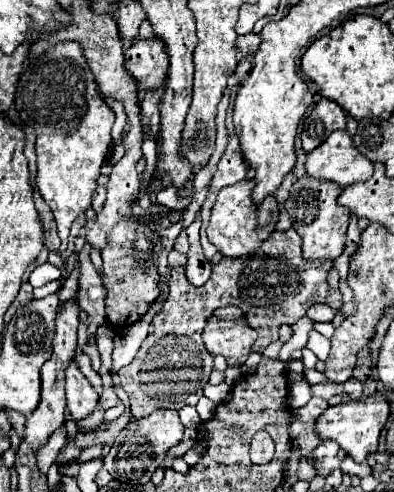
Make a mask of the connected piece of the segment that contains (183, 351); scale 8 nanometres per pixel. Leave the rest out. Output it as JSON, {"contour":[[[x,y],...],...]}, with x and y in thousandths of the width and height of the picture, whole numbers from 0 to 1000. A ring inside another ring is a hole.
{"contour":[[[736,463],[726,472],[690,472],[685,484],[650,512],[624,516],[619,524],[563,524],[553,537],[538,541],[538,561],[523,573],[523,581],[508,581],[508,585],[492,585],[472,569],[467,516],[437,508],[426,516],[426,537],[437,545],[437,565],[431,565],[431,598],[426,598],[426,610],[416,618],[416,630],[401,642],[391,642],[391,650],[381,654],[381,679],[360,695],[345,728],[325,744],[299,752],[305,780],[330,809],[335,850],[345,850],[345,854],[381,846],[401,829],[457,833],[467,825],[503,821],[503,813],[513,809],[513,789],[528,776],[538,744],[543,744],[543,728],[533,724],[533,715],[523,711],[523,703],[513,695],[518,659],[543,638],[543,630],[553,630],[563,622],[584,622],[584,618],[609,622],[619,630],[619,646],[629,650],[629,663],[640,663],[655,675],[655,691],[645,695],[640,711],[665,715],[685,695],[706,691],[706,667],[716,659],[746,659],[751,650],[777,642],[777,630],[792,618],[827,618],[827,602],[832,602],[827,565],[832,565],[832,549],[843,545],[838,528],[777,528],[766,520],[766,488],[746,463]],[[685,593],[690,593],[685,614],[711,614],[711,618],[680,622],[680,598]],[[721,593],[741,593],[741,618],[721,614],[721,606],[726,606]]]}

